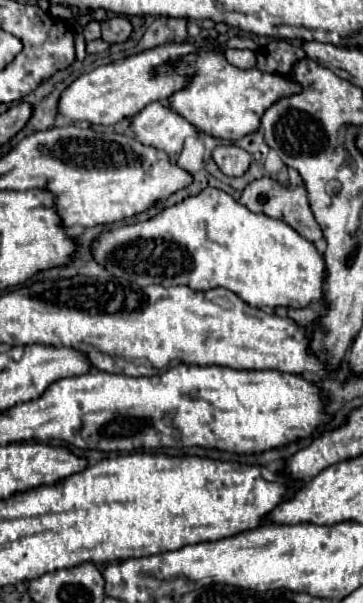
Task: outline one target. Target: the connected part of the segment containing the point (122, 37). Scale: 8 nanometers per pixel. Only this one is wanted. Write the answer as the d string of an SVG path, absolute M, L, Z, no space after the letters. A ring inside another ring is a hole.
M113 16L113 18L107 18L105 22L101 22L101 32L103 32L103 40L109 42L109 44L117 44L117 42L125 42L131 32L133 32L133 26L127 18L123 16Z

